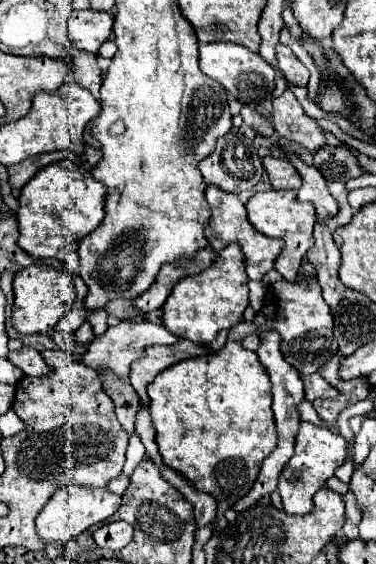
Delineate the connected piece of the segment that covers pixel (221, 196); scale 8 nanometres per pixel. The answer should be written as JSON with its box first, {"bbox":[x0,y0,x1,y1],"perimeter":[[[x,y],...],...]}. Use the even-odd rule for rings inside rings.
{"bbox":[206,187,284,281],"perimeter":[[[208,187],[206,189],[206,201],[212,209],[212,213],[216,215],[216,223],[210,223],[206,227],[206,239],[210,243],[210,247],[214,251],[222,251],[226,245],[230,243],[238,243],[246,255],[246,273],[250,279],[254,281],[260,281],[264,279],[264,275],[274,267],[274,261],[276,257],[280,255],[284,243],[280,239],[274,239],[274,237],[266,237],[262,233],[258,233],[250,223],[248,223],[248,217],[246,217],[246,207],[244,203],[240,201],[238,195],[232,195],[232,193],[226,193],[226,191],[220,191],[218,187]]]}

